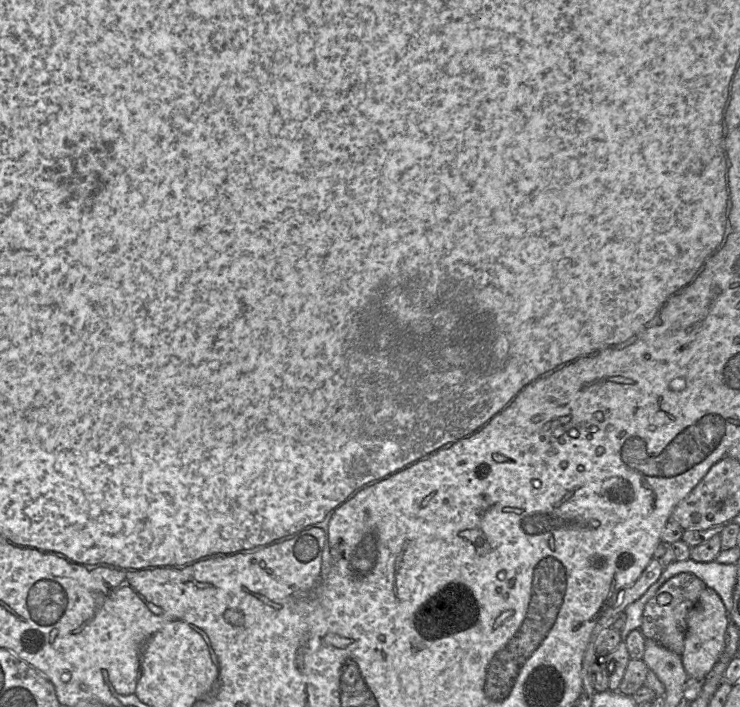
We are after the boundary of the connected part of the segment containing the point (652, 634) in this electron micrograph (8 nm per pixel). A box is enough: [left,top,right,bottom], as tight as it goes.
[639,573,705,655]

